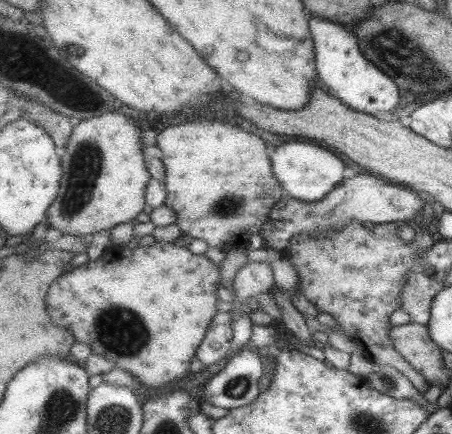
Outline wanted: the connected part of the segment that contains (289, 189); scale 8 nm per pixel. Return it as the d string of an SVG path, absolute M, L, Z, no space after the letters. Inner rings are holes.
M284 142L272 152L271 164L285 196L298 201L314 202L329 194L348 175L346 164L326 147L311 142Z

